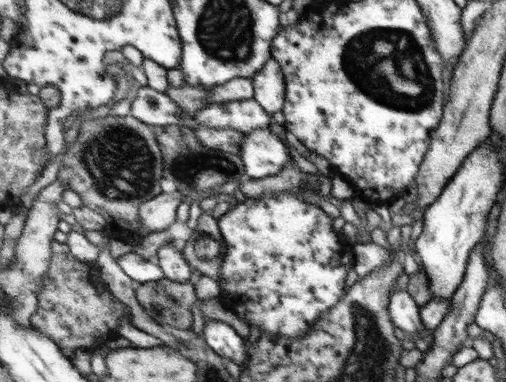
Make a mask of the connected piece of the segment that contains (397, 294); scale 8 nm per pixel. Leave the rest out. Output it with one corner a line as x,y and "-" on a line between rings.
396,288
395,292
390,294
389,311
398,328
410,334
412,341
420,338
427,331
422,325
420,307
408,291

